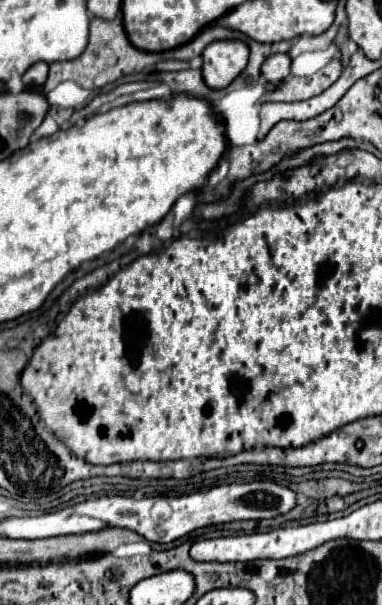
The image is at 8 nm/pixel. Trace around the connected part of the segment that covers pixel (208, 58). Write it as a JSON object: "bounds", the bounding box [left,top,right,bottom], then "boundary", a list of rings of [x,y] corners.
{"bounds":[201,41,249,89],"boundary":[[[213,41],[201,57],[205,85],[209,89],[225,89],[245,69],[249,49],[243,41]]]}

